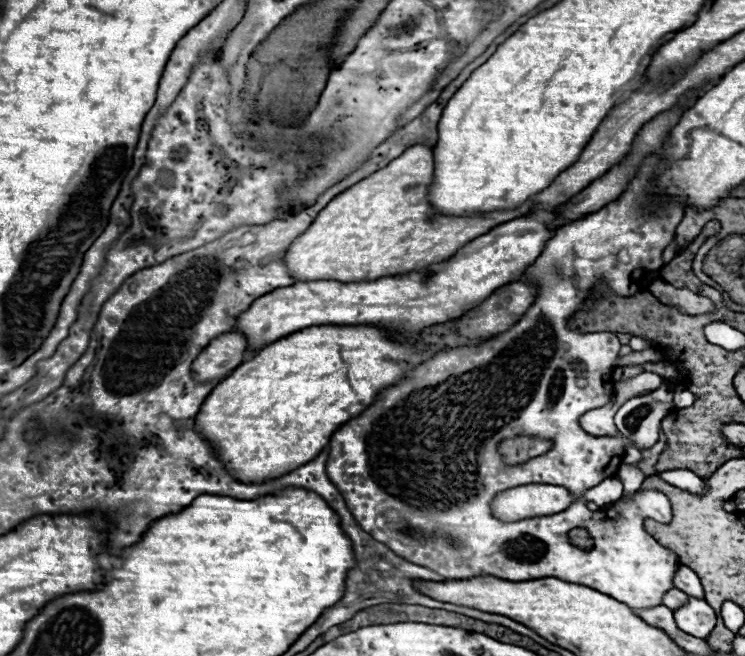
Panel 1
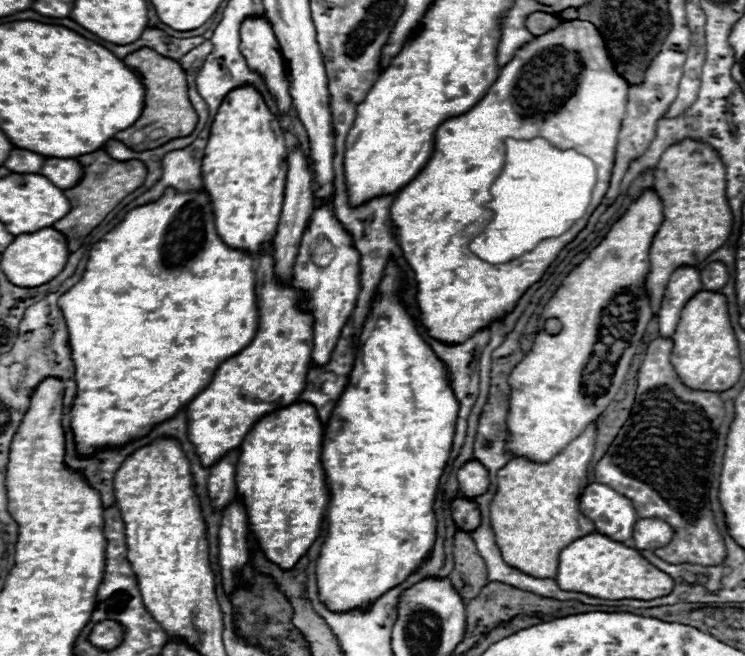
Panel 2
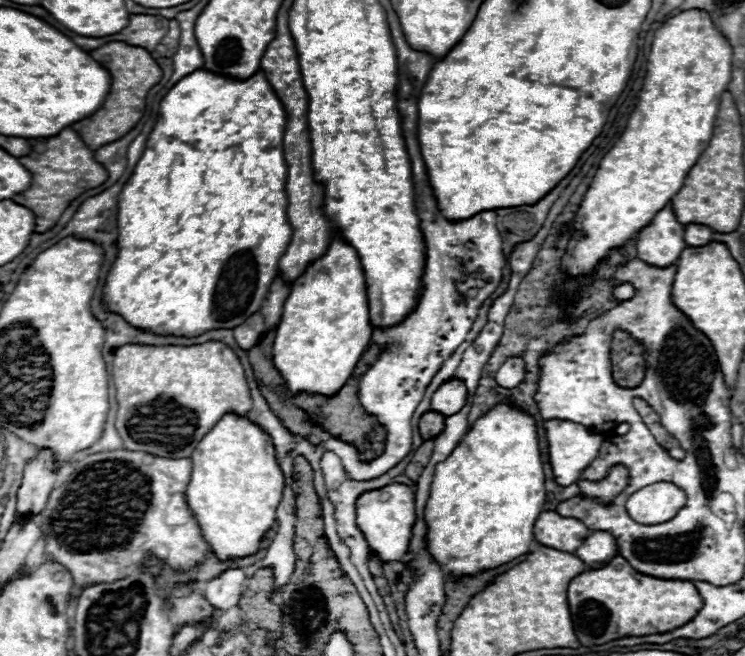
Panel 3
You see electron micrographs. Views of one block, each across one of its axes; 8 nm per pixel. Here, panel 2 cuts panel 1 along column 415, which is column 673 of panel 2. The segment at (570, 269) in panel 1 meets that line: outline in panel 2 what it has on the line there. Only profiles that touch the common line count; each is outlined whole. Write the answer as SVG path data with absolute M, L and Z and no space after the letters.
M658 336L656 340L650 342L638 370L638 390L630 418L610 444L608 452L594 466L594 478L596 482L608 484L618 494L628 496L634 502L638 518L662 518L674 528L672 542L664 548L658 548L654 552L656 556L662 556L662 560L670 564L690 562L714 566L720 564L726 556L724 540L714 524L714 514L708 506L708 480L712 478L712 464L714 464L710 456L716 450L716 434L724 420L724 402L720 400L718 392L688 390L680 382L670 362L670 354L672 354L672 340Z

